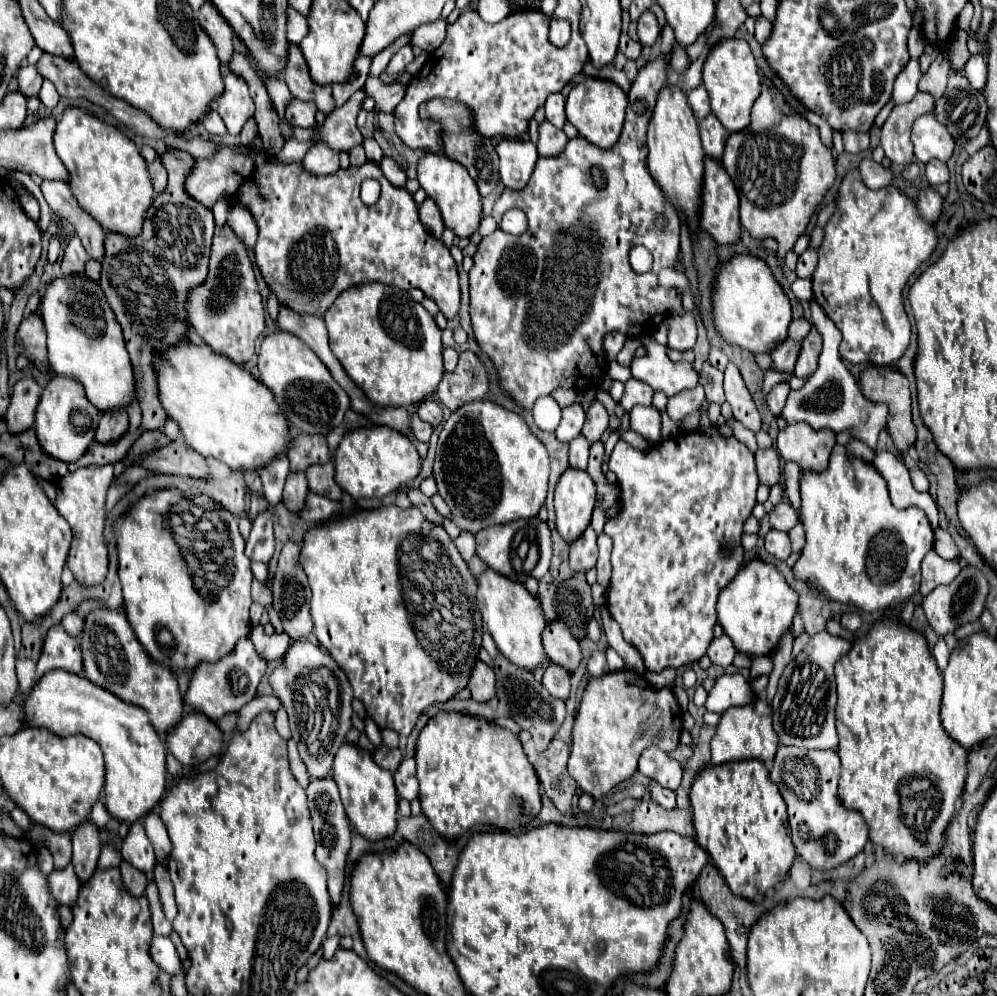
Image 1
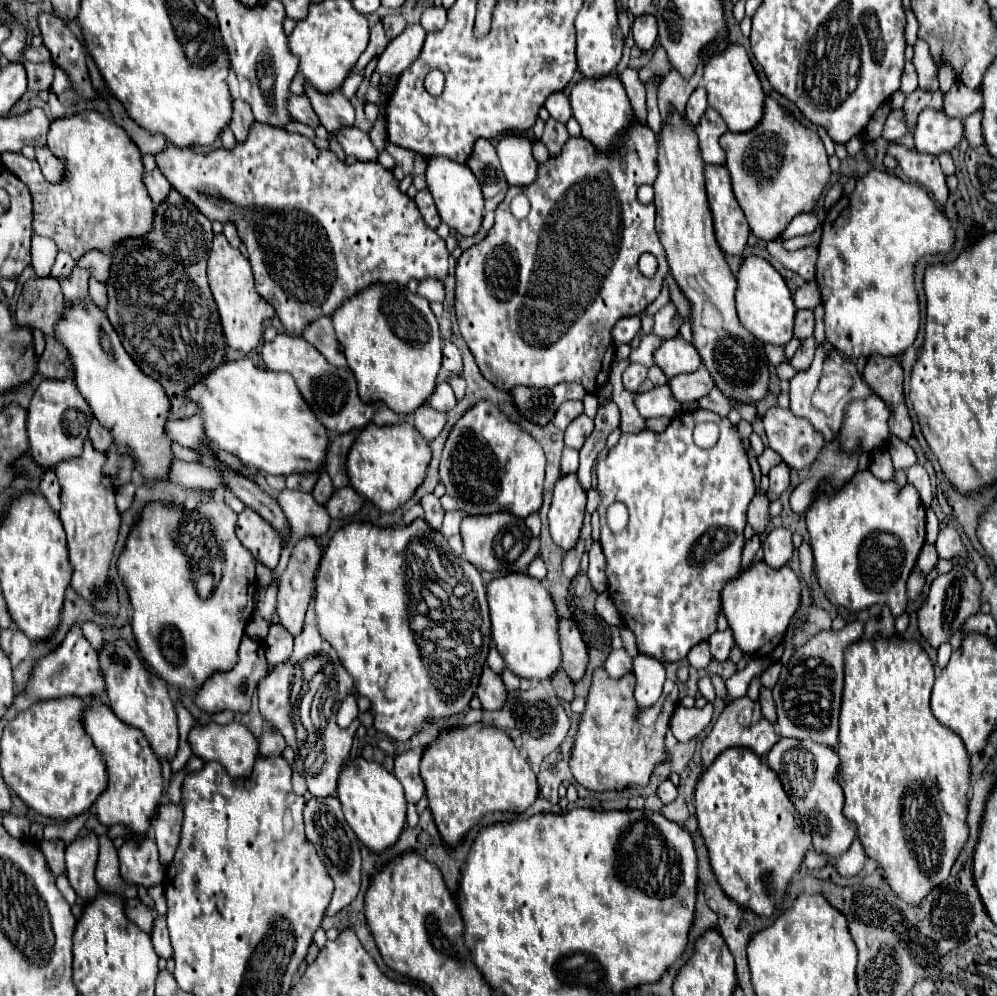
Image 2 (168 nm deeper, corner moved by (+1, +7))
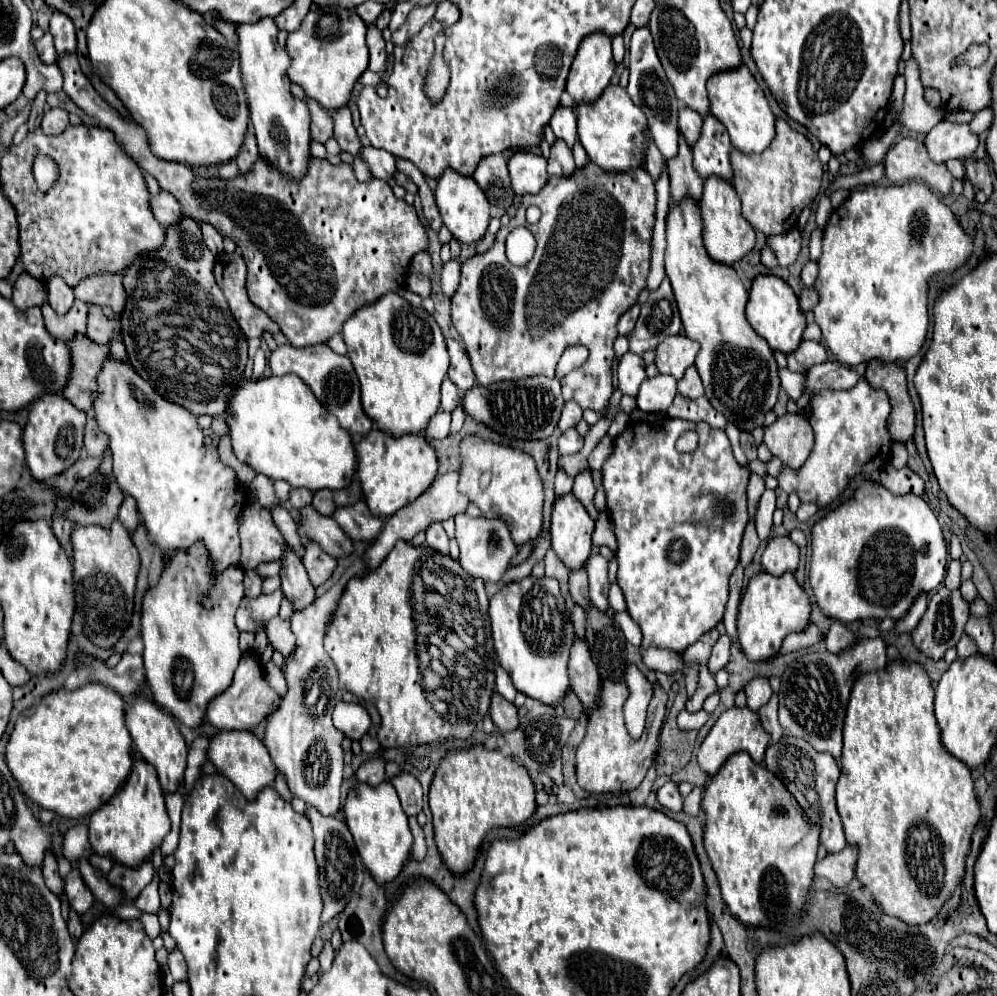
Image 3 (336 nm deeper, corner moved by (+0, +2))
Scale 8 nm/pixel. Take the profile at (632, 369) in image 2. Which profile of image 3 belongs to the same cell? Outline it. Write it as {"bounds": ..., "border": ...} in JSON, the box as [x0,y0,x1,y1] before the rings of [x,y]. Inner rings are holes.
{"bounds":[617,352,645,397],"border":[[[627,352],[617,366],[617,380],[619,380],[619,390],[627,396],[636,397],[639,386],[645,380],[645,364],[641,356]]]}

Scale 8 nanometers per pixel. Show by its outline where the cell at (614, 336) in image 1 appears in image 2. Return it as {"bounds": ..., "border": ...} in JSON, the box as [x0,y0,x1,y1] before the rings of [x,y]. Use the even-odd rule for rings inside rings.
{"bounds":[612,317,640,343],"border":[[[624,317],[614,325],[612,337],[616,343],[630,343],[638,331],[640,331],[640,317]]]}

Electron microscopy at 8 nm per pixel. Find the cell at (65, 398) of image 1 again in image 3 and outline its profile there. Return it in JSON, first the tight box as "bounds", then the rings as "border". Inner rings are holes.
{"bounds":[23,394,87,480],"border":[[[43,394],[39,396],[29,412],[29,420],[25,424],[23,448],[25,460],[35,480],[51,480],[53,476],[67,470],[77,462],[83,450],[83,432],[85,432],[87,414],[75,408],[61,394]]]}

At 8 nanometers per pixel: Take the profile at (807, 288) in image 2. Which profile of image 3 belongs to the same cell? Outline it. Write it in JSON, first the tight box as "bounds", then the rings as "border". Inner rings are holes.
{"bounds":[801,262,817,288],"border":[[[809,262],[803,272],[801,272],[801,280],[803,280],[803,286],[805,288],[813,288],[815,286],[815,278],[817,278],[817,264],[815,262]]]}

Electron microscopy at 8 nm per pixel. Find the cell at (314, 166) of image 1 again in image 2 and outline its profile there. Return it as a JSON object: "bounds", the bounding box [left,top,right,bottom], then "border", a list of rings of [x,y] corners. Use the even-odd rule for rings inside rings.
{"bounds":[336,127,380,161],"border":[[[346,127],[336,137],[338,137],[338,141],[340,141],[346,155],[354,155],[360,161],[376,161],[378,159],[380,151],[374,147],[368,133],[360,131],[356,127]]]}

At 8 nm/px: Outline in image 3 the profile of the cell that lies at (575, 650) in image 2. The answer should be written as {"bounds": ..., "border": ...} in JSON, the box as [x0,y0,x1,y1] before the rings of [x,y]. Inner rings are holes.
{"bounds":[569,638,599,708],"border":[[[575,638],[571,648],[569,682],[571,682],[571,690],[579,696],[583,706],[595,708],[599,700],[599,672],[591,660],[589,646],[581,638]]]}

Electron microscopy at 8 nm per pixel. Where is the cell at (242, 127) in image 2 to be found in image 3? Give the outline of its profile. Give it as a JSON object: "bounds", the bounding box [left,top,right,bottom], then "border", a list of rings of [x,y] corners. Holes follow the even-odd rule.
{"bounds":[237,130,259,172],"border":[[[247,130],[245,140],[243,140],[243,146],[241,146],[239,154],[237,154],[239,172],[249,172],[249,170],[251,170],[251,166],[253,166],[253,162],[257,160],[257,156],[259,156],[259,150],[257,150],[257,140],[255,140],[253,132],[251,132],[251,130]]]}

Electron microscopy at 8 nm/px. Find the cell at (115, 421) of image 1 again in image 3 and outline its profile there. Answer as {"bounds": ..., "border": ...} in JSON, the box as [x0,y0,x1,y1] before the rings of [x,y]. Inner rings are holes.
{"bounds":[85,416,109,456],"border":[[[89,416],[85,426],[85,450],[89,456],[103,456],[103,452],[109,448],[109,438],[101,428],[97,426],[95,418]]]}

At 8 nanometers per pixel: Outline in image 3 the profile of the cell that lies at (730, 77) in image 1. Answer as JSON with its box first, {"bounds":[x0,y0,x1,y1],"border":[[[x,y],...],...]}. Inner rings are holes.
{"bounds":[707,64,775,152],"border":[[[745,64],[713,74],[707,80],[707,92],[711,102],[709,112],[725,124],[731,136],[731,144],[735,148],[739,148],[741,152],[763,152],[771,144],[775,136],[775,116],[769,108],[763,90],[759,88],[759,84],[755,82],[753,74]]]}

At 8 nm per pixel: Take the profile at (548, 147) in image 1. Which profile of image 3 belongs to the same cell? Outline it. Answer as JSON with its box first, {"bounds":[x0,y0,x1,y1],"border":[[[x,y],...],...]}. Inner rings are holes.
{"bounds":[547,140,575,176],"border":[[[555,140],[551,146],[551,156],[547,162],[547,172],[549,176],[569,176],[575,170],[575,162],[573,162],[573,152],[569,148],[565,148],[565,144],[561,144],[561,140]]]}

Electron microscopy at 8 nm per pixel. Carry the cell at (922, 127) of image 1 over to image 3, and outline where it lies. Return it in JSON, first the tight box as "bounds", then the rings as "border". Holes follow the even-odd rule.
{"bounds":[925,120,979,162],"border":[[[941,120],[927,136],[925,148],[933,162],[947,162],[951,158],[969,158],[975,152],[979,138],[969,130],[967,124],[953,124]]]}

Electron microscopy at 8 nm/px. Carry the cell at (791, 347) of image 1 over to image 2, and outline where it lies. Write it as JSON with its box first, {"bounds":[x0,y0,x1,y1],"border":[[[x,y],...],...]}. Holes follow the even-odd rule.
{"bounds":[794,309,814,339],"border":[[[800,309],[796,311],[796,323],[794,323],[794,337],[808,339],[814,331],[814,309]]]}

